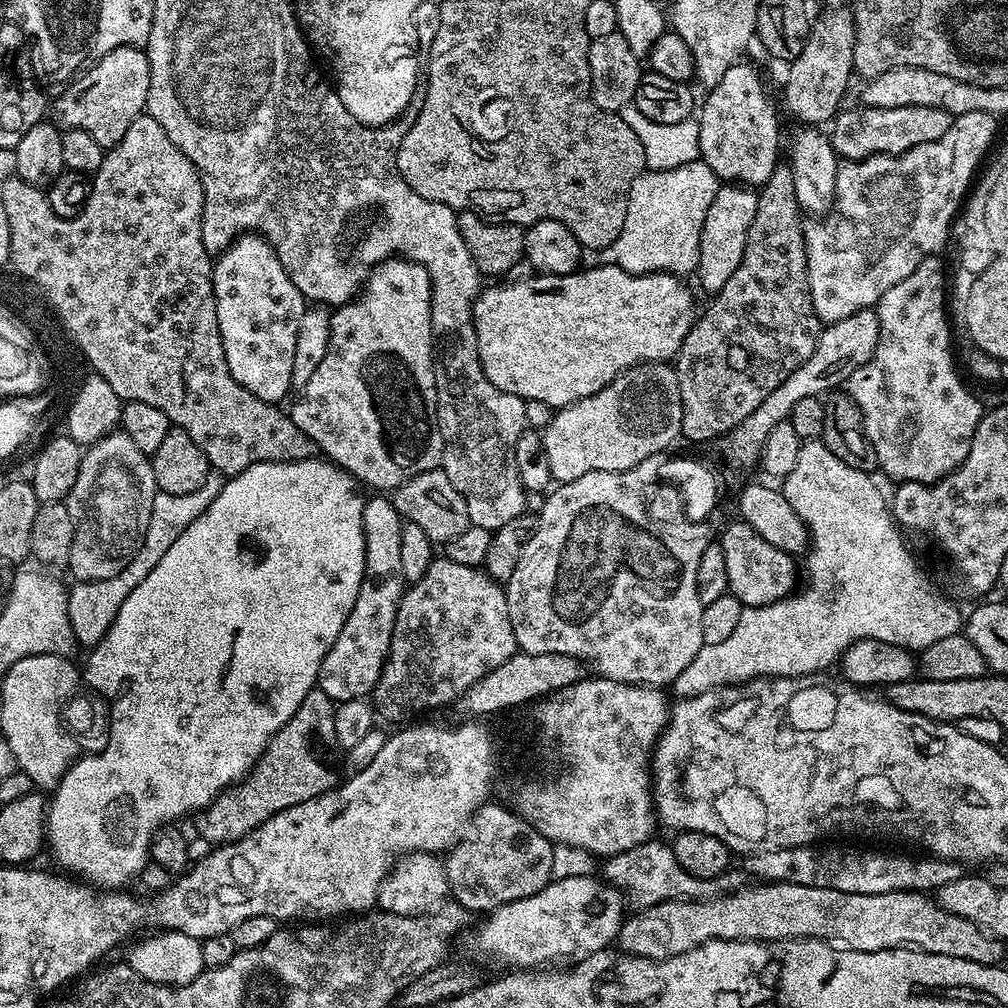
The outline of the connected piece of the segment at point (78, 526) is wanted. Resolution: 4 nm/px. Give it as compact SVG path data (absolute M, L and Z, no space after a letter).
M123 430L110 432L98 442L87 445L83 454L74 490L70 490L66 501L74 522L74 542L66 568L73 572L76 580L114 578L114 574L118 574L118 570L122 570L122 566L126 566L126 562L138 554L146 538L146 526L150 526L150 506L154 506L158 491L152 461L149 453L138 450L138 446L134 446L133 440Z

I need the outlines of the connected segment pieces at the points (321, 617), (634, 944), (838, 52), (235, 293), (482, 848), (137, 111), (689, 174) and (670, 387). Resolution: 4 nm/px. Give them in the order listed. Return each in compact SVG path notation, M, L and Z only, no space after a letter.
M327 458L267 460L264 464L251 464L249 468L242 470L236 476L225 479L218 498L214 498L214 502L210 502L208 509L198 518L194 518L194 522L190 522L190 526L186 526L186 530L182 530L182 534L178 534L178 539L174 541L174 546L170 546L170 550L166 550L165 556L162 557L162 562L158 562L158 566L154 566L154 570L150 570L150 574L146 574L146 578L142 582L138 582L138 586L134 586L134 590L130 590L130 598L126 598L126 602L122 602L122 610L118 610L118 618L114 618L110 630L103 636L99 644L87 653L88 665L83 665L82 668L83 683L93 693L103 697L110 705L108 744L100 752L85 754L75 764L69 766L66 774L60 779L60 783L56 785L50 796L48 822L46 825L46 844L49 849L52 847L53 858L65 868L61 868L65 873L72 874L72 871L76 871L77 874L75 873L75 875L81 881L87 882L89 885L95 886L100 890L120 890L125 887L124 883L127 880L135 881L149 863L152 840L156 837L158 829L165 827L166 822L180 822L176 820L182 819L183 816L190 815L189 817L191 817L193 814L210 807L220 793L227 792L229 788L241 783L244 777L256 765L257 760L260 759L260 755L268 747L268 743L274 738L277 730L294 715L298 710L298 706L302 706L306 694L310 694L313 688L317 687L320 679L320 663L322 658L326 658L330 646L334 646L334 638L338 638L338 633L342 630L342 626L346 626L346 618L350 618L350 610L354 610L354 598L358 598L358 590L362 586L362 578L364 577L365 497L363 495L360 496L360 492L356 487L358 487L358 484L352 475Z
M757 883L757 888L741 886L731 892L703 900L667 900L649 908L642 908L625 919L618 937L619 951L647 960L674 958L694 946L711 940L827 940L837 946L859 952L877 952L883 948L911 946L921 952L946 954L966 958L979 964L999 965L1004 956L1005 941L997 938L974 922L941 908L931 895L923 892L887 892L886 894L850 894L829 888L815 888L801 884Z
M851 7L832 8L812 20L806 46L802 46L802 54L798 54L787 65L788 81L784 84L784 104L794 119L801 120L801 125L827 125L845 103L844 91L848 88L848 79L854 76L855 37Z
M241 234L232 241L230 247L219 253L212 270L212 285L216 295L218 330L222 334L222 346L230 374L243 388L250 390L250 394L262 398L267 404L279 405L280 399L293 391L294 350L306 307L304 296L298 286L294 286L290 274L286 274L272 245L259 234Z
M491 802L481 804L473 812L462 838L451 845L444 860L451 899L468 909L469 913L487 914L493 908L501 908L506 902L518 902L518 898L530 898L530 894L538 894L538 890L545 888L552 880L553 847L552 841L520 819L515 811L507 812L502 805Z
M127 44L110 50L93 68L87 68L63 89L51 105L51 115L61 129L81 128L92 135L105 150L114 147L130 130L130 122L142 115L148 106L150 62L143 47Z
M699 159L686 166L678 166L670 170L645 170L630 186L628 205L626 206L626 222L622 226L622 234L610 242L602 250L603 263L613 264L627 272L642 274L643 272L671 272L681 278L695 273L700 253L702 238L702 222L706 222L706 210L710 210L710 202L714 202L714 194L720 189L721 181Z
M649 362L635 364L611 380L598 394L582 398L573 404L559 409L556 416L545 428L542 428L546 458L550 462L552 479L567 482L582 478L582 474L591 472L621 472L638 466L651 456L659 457L663 448L671 446L681 439L682 426L682 390L678 386L678 374L668 362Z

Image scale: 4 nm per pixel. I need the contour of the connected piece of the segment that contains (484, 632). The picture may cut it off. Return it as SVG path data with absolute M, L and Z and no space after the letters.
M447 558L433 559L430 570L422 574L417 584L411 585L400 599L398 614L394 618L394 634L382 674L370 693L370 703L375 715L384 720L408 722L419 712L440 708L443 704L455 705L474 682L490 670L502 666L518 649L514 630L510 626L508 593L501 581L493 580L483 567L462 566Z

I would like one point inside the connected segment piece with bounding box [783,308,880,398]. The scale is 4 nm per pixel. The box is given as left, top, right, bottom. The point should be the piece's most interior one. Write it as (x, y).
(844, 346)

